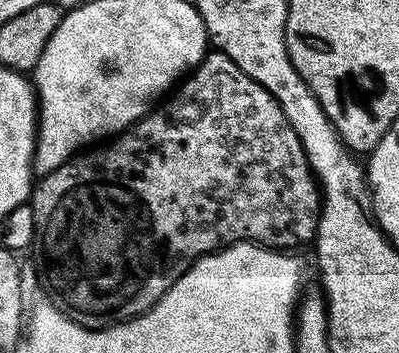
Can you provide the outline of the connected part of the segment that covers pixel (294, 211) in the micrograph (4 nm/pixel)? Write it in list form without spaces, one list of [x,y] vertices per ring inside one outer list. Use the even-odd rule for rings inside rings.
[[[210,49],[202,56],[197,67],[181,80],[180,86],[165,102],[155,106],[141,119],[137,119],[131,127],[113,136],[109,141],[93,149],[83,150],[64,165],[60,165],[60,169],[37,180],[28,200],[34,218],[32,263],[51,300],[61,304],[61,311],[73,323],[95,329],[108,327],[142,315],[152,305],[156,305],[156,301],[160,301],[160,297],[164,297],[164,293],[168,293],[172,285],[176,285],[178,278],[196,260],[202,259],[205,255],[213,255],[215,251],[221,251],[224,247],[233,247],[235,243],[256,243],[272,251],[289,252],[291,249],[298,249],[294,247],[304,246],[310,238],[313,240],[319,234],[317,231],[318,223],[320,224],[322,219],[323,202],[324,196],[304,153],[302,139],[296,137],[296,129],[288,125],[288,117],[284,117],[284,109],[280,109],[276,97],[272,97],[272,93],[268,93],[264,85],[252,81],[252,77],[248,77],[248,73],[244,73],[244,69],[240,69],[240,65],[236,65],[236,61],[229,59],[223,51]]]

